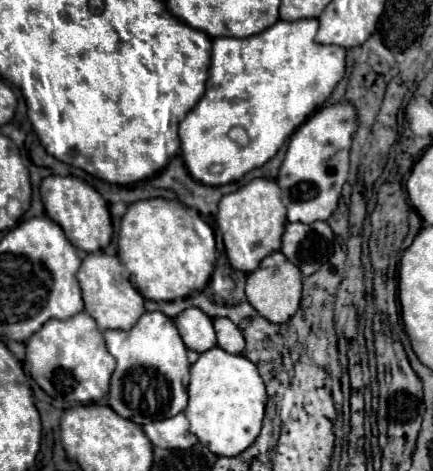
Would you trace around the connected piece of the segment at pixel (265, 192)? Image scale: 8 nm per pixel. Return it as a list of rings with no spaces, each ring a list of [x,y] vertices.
[[[254,178],[246,186],[220,200],[218,228],[224,238],[226,254],[236,270],[246,274],[254,272],[258,264],[272,252],[280,250],[280,238],[286,226],[286,208],[280,200],[280,188],[274,180]]]

